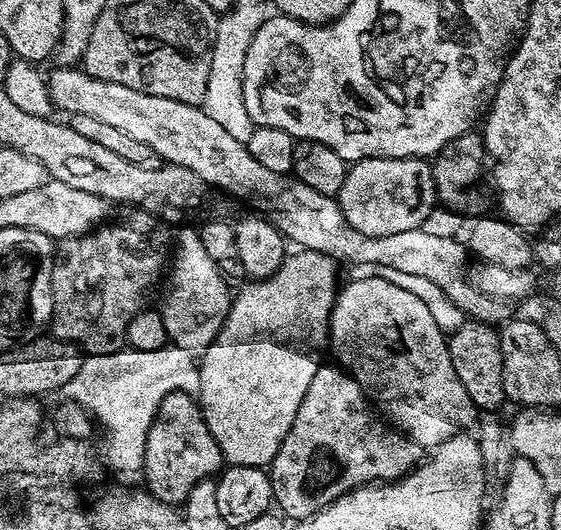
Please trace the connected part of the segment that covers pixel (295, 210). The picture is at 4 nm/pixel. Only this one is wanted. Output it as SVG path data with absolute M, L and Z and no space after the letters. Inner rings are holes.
M59 66L54 70L56 72L51 78L49 76L50 100L59 112L61 110L71 116L85 114L98 118L100 122L106 122L108 126L113 126L116 130L130 134L136 142L145 142L145 146L149 146L149 150L153 150L160 161L185 166L185 170L193 170L193 174L197 174L197 178L201 178L204 185L211 187L212 184L213 187L220 188L223 192L232 192L233 195L240 196L243 200L252 200L260 208L256 208L260 213L270 214L273 217L275 229L283 233L292 245L310 252L321 252L326 256L332 256L337 262L349 260L349 264L353 266L361 263L377 263L381 266L393 266L394 269L402 270L404 273L419 274L439 286L452 303L468 317L492 326L508 319L508 305L504 301L496 296L487 296L473 287L469 279L469 268L467 272L469 249L466 243L459 241L458 244L455 236L441 237L435 230L427 232L426 227L401 230L401 234L388 236L361 234L345 218L345 214L339 209L339 201L336 197L321 194L313 190L313 186L305 186L305 182L296 180L294 175L274 172L261 166L253 158L253 154L249 154L246 143L229 134L229 131L225 130L216 119L209 118L204 107L198 104L177 102L173 98L157 98L157 94L145 94L141 90L133 90L117 82L95 80L79 66Z

